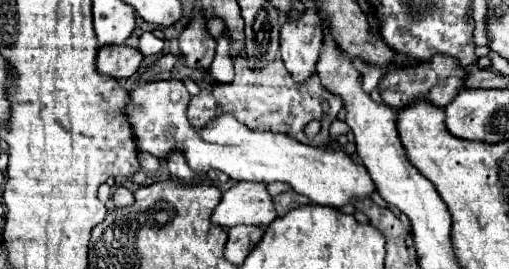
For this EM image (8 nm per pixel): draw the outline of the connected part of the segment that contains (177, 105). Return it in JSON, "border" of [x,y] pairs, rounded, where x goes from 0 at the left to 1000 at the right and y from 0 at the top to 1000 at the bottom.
{"border":[[[308,297],[293,305],[277,327],[253,342],[257,379],[250,394],[253,454],[261,461],[261,491],[277,565],[297,565],[308,587],[324,587],[336,558],[356,550],[363,565],[367,610],[387,639],[407,639],[415,625],[450,647],[458,669],[485,677],[517,677],[532,684],[540,669],[564,677],[580,714],[599,721],[611,751],[635,766],[670,773],[678,758],[694,758],[697,743],[729,736],[737,714],[737,684],[721,639],[721,625],[697,602],[682,565],[682,506],[662,506],[666,550],[615,550],[591,535],[587,520],[536,498],[536,491],[497,491],[485,468],[470,461],[458,431],[442,424],[422,439],[399,483],[379,483],[363,409],[371,387],[371,342],[356,297]]]}

